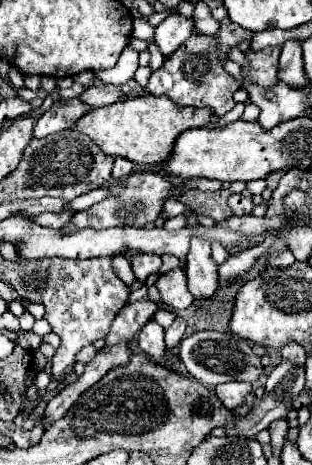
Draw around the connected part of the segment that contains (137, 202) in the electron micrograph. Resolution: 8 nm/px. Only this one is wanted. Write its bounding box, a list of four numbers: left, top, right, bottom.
[64,172,172,232]

